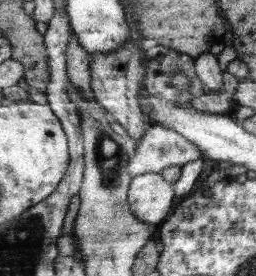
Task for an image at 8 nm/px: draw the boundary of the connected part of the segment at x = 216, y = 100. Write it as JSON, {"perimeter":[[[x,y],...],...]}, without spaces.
{"perimeter":[[[227,68],[223,72],[223,79],[225,82],[223,90],[218,93],[214,91],[194,96],[188,104],[196,110],[201,110],[201,112],[227,114],[229,111],[234,111],[236,105],[234,96],[240,79]]]}

